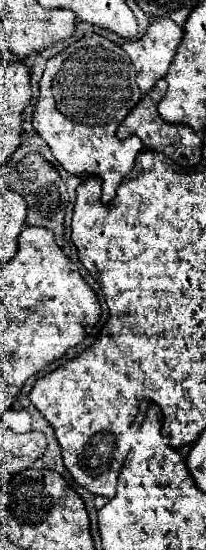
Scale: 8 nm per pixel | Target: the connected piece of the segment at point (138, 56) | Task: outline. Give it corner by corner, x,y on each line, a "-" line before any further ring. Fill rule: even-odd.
156,17
140,39
130,39
122,45
136,67
136,83
142,95
146,95
154,83
168,73
182,35
184,31
180,25
168,17

